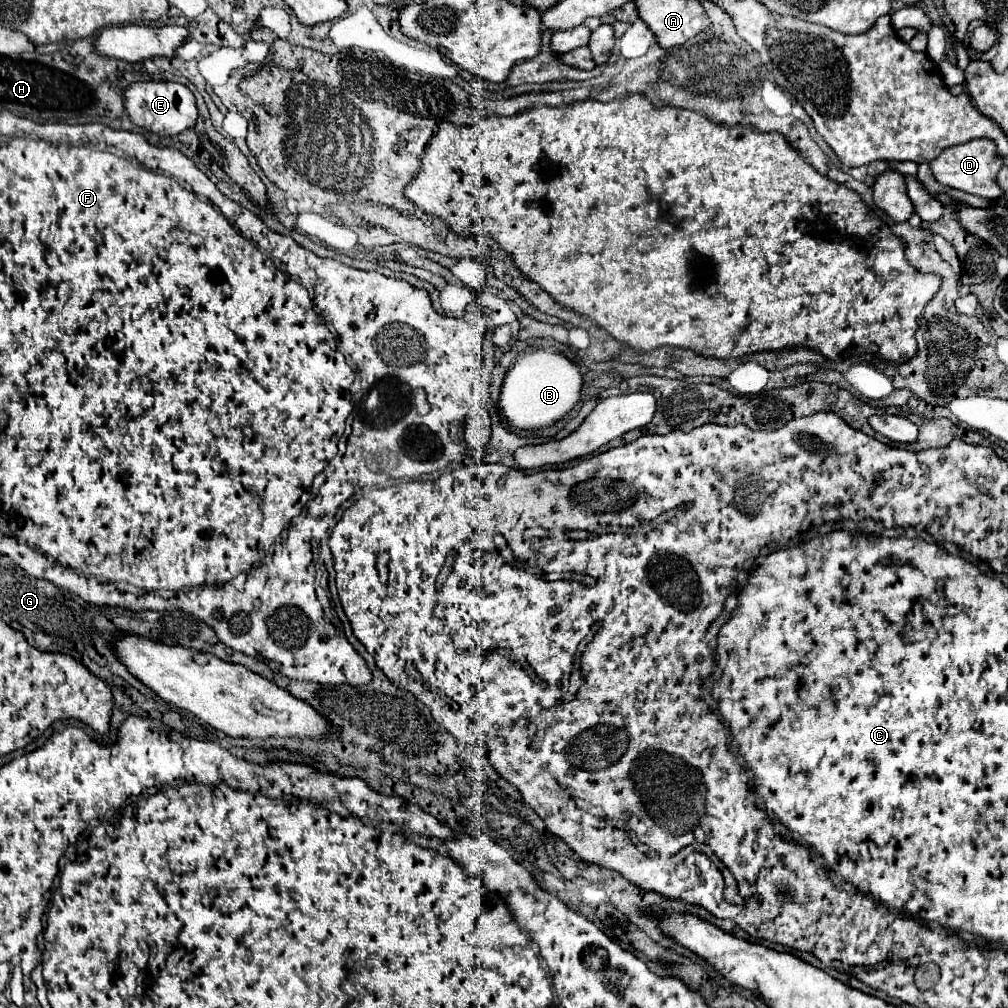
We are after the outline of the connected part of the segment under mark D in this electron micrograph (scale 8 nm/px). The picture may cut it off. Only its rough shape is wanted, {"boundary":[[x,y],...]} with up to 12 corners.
{"boundary":[[987,139],[943,149],[929,165],[951,189],[1003,197],[1007,163]]}

